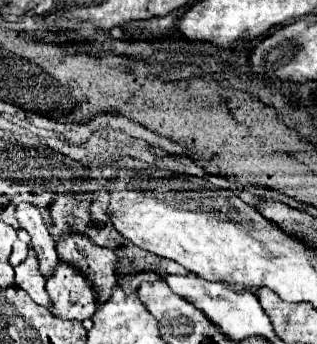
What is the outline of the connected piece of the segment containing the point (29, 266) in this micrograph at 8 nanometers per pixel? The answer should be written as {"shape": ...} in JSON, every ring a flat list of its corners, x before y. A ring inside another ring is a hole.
{"shape":[[28,257,16,267,16,285,22,287,38,305,44,305,46,309,52,307,52,301,48,299,44,287,46,279,44,275,40,275,40,263,36,257]]}

